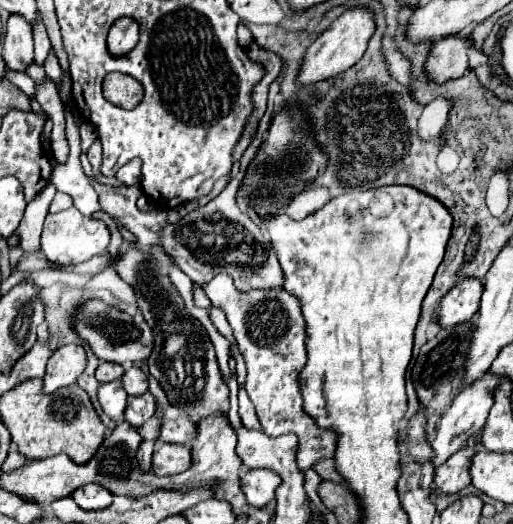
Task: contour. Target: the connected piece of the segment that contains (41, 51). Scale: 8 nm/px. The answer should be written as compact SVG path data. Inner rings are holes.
M37 20L35 28L33 28L33 36L35 36L35 62L37 64L45 64L47 56L49 56L49 50L51 50L51 42L49 42L49 36L45 32L45 26L41 20Z

